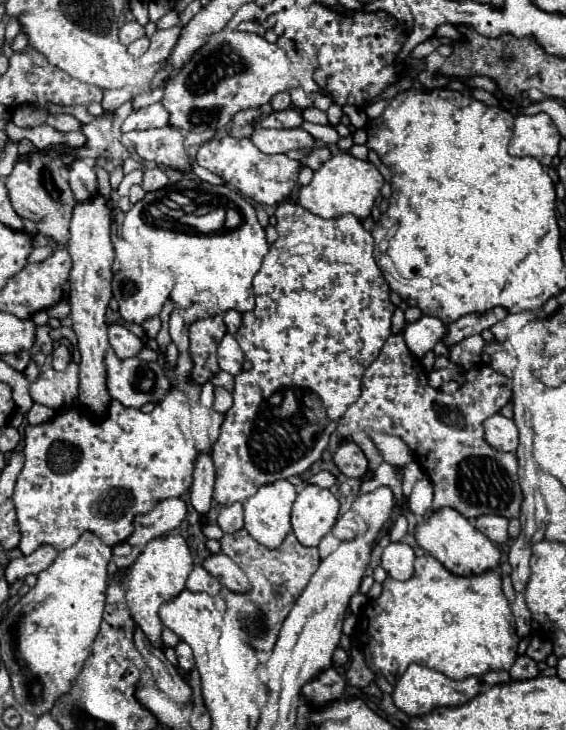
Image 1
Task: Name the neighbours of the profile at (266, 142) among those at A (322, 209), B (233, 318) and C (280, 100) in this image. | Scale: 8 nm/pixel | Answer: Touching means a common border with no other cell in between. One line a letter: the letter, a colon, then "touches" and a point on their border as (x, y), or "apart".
A: apart
B: apart
C: apart

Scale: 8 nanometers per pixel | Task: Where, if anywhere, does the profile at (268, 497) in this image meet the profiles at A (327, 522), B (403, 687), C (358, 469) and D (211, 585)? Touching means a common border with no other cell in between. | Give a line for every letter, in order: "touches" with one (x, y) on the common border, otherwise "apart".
A: touches (291, 509)
B: apart
C: apart
D: apart

